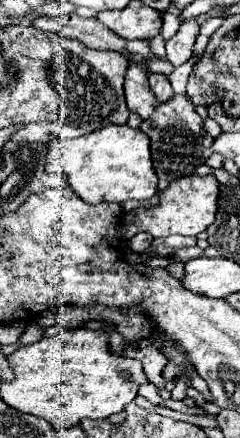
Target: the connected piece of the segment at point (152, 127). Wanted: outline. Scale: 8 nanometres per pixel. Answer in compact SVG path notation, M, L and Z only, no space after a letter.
M174 95L172 101L158 105L156 113L142 121L140 131L144 131L150 137L152 165L158 179L174 181L192 175L194 169L200 167L212 153L210 147L214 139L210 135L204 135L202 117L194 111L194 103L188 99L188 95Z

